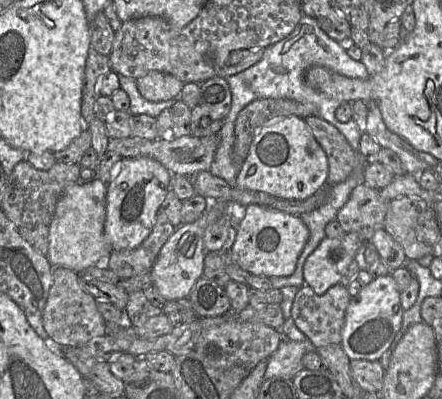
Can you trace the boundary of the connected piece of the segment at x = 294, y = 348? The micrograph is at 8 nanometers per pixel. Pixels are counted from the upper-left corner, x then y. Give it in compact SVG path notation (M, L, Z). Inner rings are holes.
M282 337L277 350L268 358L264 379L274 376L292 379L304 369L302 357L307 352L316 351L310 339L293 341Z

